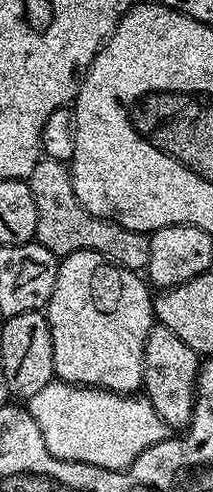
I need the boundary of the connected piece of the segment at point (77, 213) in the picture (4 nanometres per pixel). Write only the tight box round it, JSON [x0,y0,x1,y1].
[27,156,151,270]

